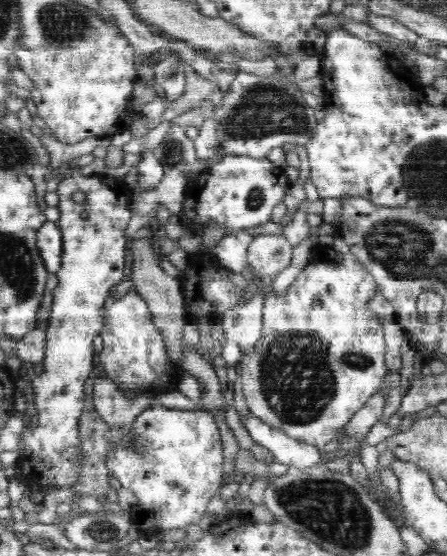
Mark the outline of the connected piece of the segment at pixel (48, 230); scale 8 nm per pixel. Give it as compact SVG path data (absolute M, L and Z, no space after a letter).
M44 222L36 237L36 244L49 274L58 272L62 256L62 233L55 222Z

